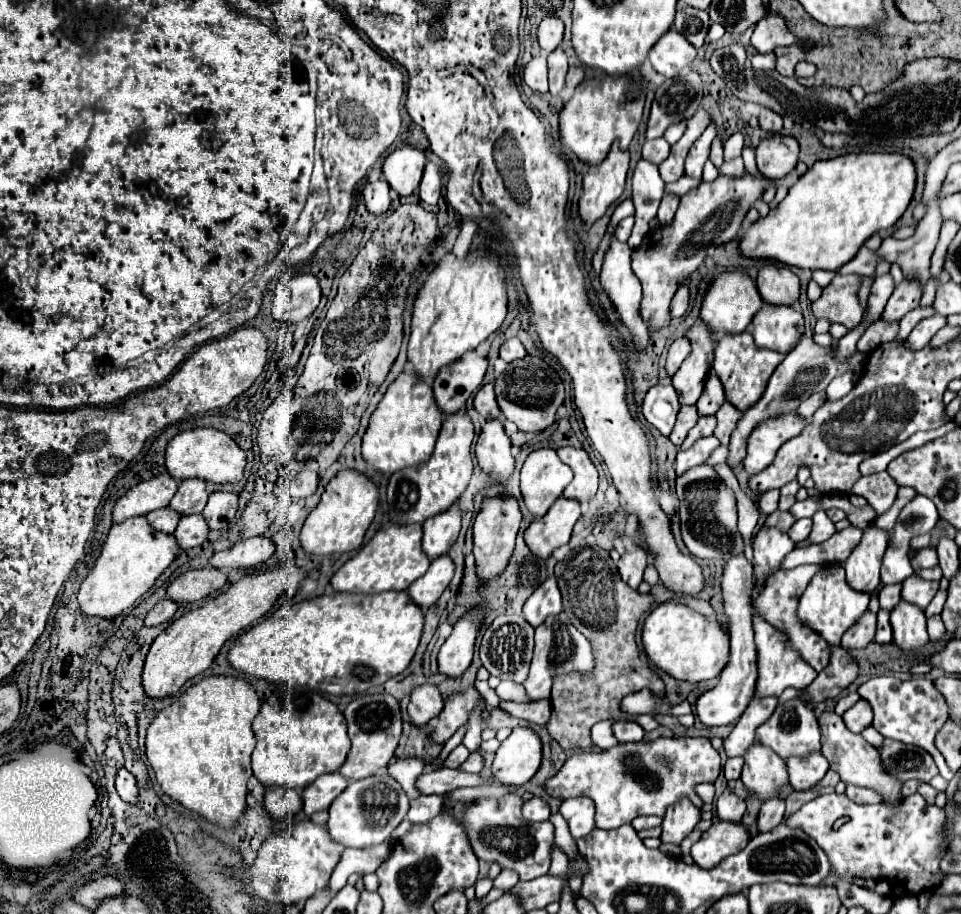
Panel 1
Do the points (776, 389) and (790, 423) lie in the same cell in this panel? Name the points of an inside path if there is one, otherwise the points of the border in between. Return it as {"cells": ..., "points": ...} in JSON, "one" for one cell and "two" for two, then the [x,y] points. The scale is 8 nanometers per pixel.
{"cells":"two","points":[[742,465],[742,461],[747,453],[747,440],[759,424],[791,412],[796,413]]}

